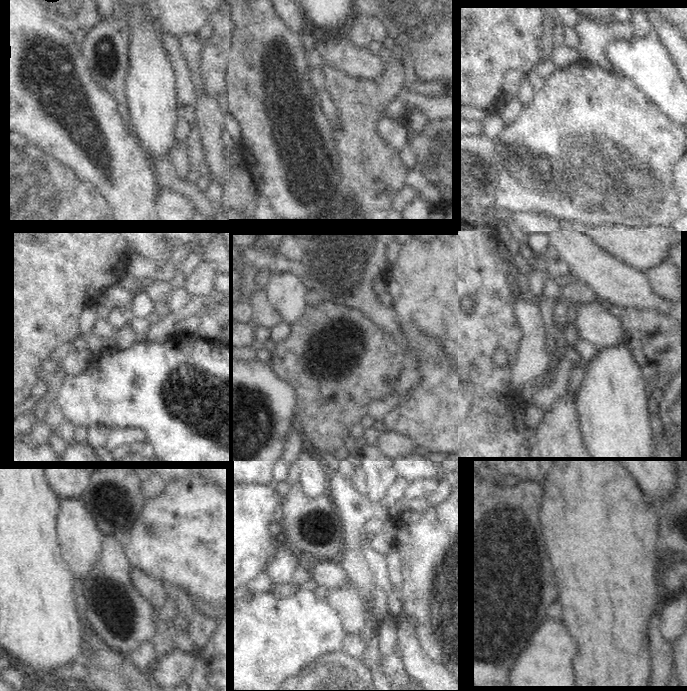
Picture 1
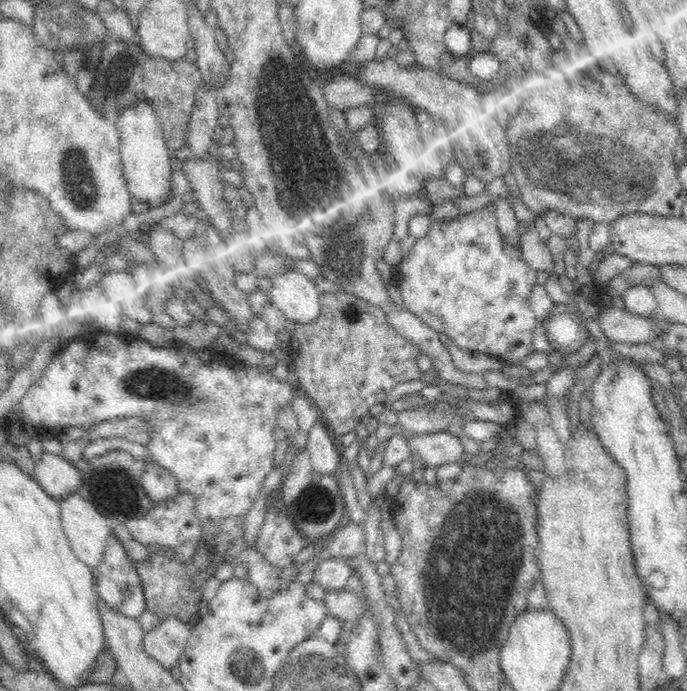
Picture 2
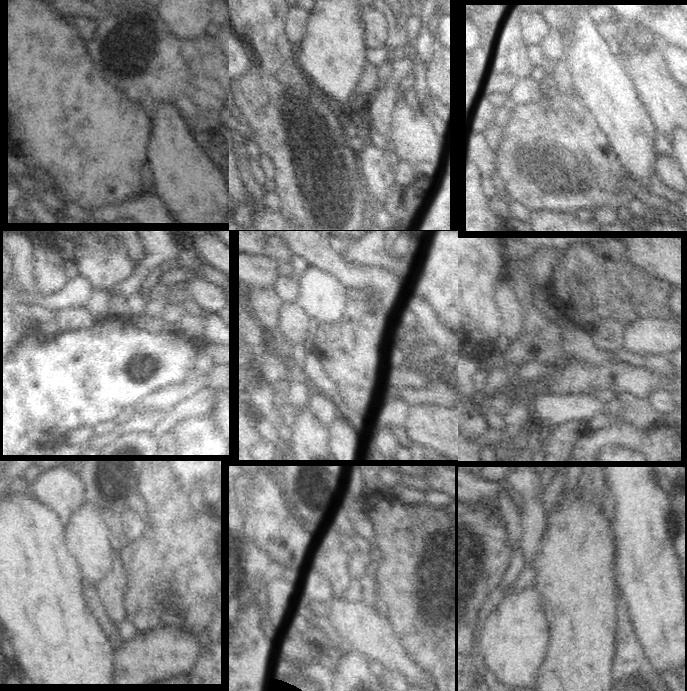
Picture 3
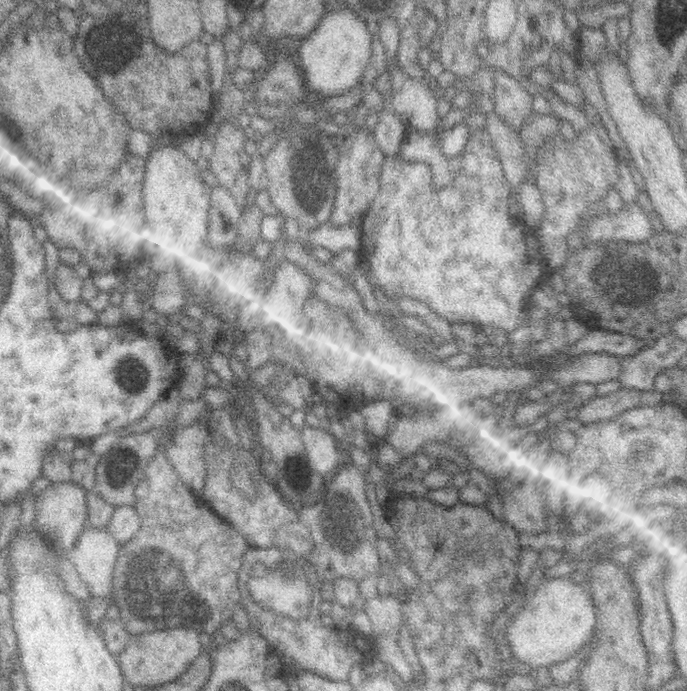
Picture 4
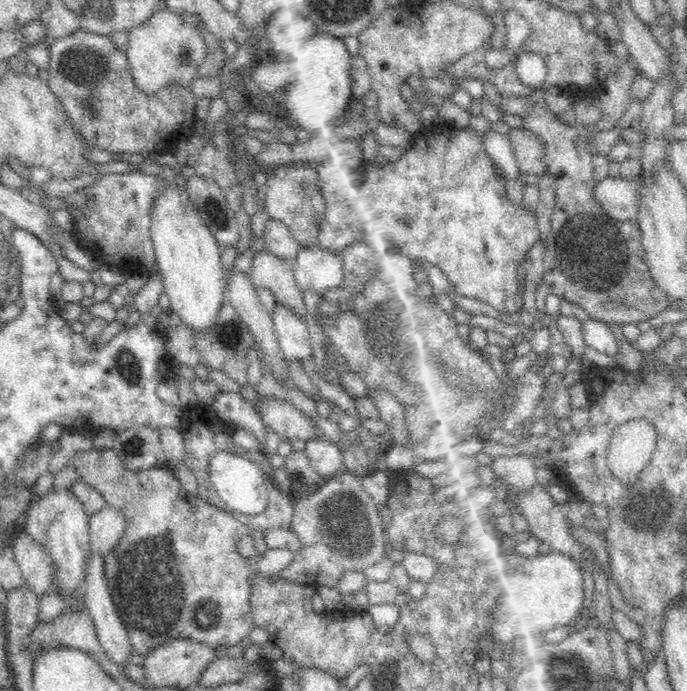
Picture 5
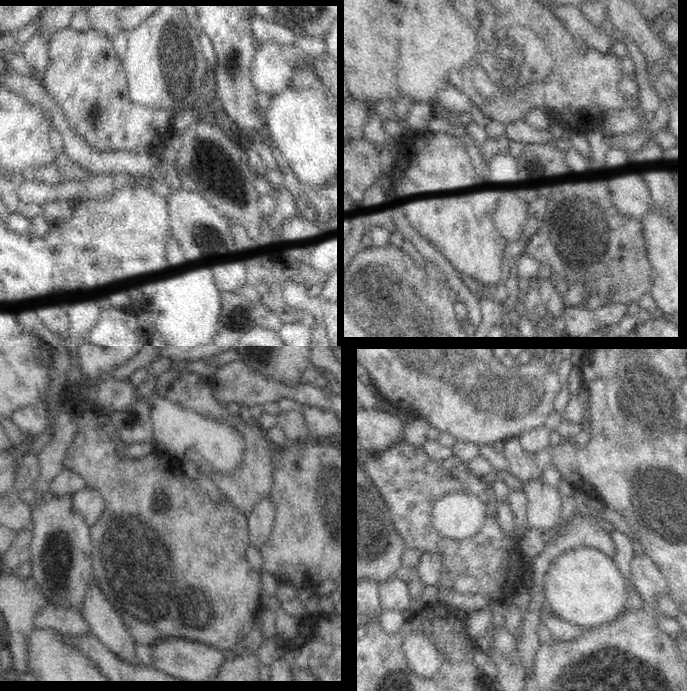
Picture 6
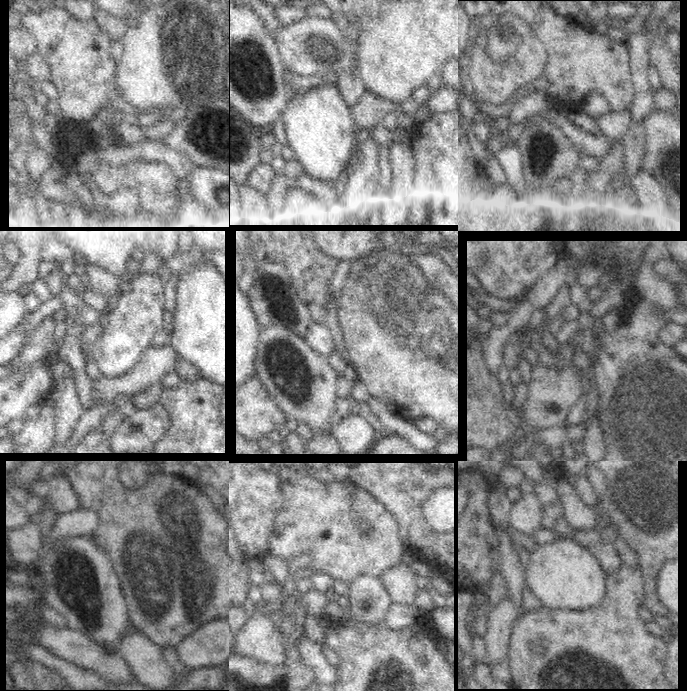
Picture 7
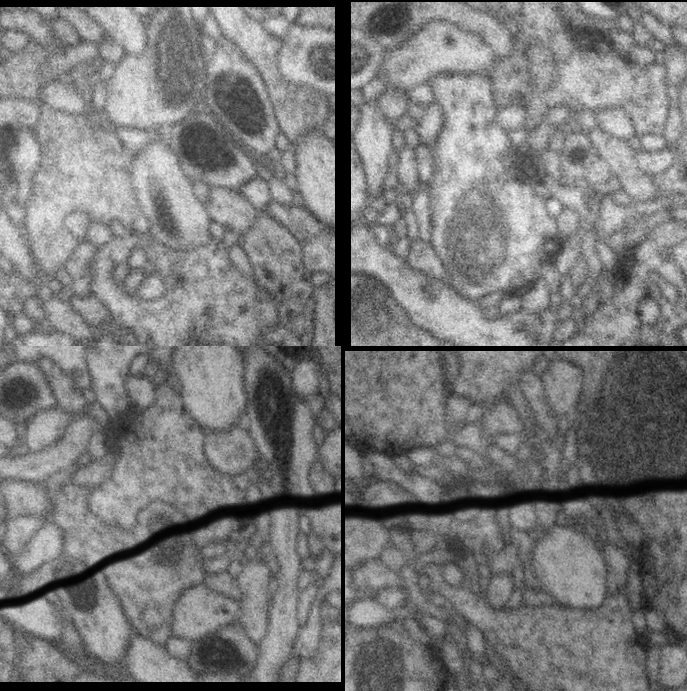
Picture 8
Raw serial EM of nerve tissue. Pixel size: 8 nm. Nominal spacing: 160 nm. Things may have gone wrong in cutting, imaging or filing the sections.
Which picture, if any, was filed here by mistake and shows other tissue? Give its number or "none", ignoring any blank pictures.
none

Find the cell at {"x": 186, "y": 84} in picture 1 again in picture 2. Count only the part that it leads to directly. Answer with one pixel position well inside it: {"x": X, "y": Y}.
{"x": 119, "y": 28}

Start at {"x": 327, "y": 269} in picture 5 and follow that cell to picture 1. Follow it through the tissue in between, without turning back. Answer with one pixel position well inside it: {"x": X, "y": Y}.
{"x": 287, "y": 293}

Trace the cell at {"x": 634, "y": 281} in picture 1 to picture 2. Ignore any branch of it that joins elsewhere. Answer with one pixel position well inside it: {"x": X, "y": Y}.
{"x": 675, "y": 307}

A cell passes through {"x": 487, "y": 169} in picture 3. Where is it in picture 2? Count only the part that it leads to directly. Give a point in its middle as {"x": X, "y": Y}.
{"x": 484, "y": 143}

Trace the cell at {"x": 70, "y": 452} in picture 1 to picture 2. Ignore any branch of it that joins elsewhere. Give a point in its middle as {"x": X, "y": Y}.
{"x": 55, "y": 475}

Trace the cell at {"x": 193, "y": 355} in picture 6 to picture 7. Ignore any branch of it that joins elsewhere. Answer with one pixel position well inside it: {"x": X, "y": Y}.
{"x": 157, "y": 362}

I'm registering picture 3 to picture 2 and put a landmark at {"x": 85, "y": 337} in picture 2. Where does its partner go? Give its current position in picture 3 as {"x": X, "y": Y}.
{"x": 97, "y": 331}

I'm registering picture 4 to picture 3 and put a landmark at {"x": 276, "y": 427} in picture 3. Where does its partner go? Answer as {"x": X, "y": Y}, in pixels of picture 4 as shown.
{"x": 250, "y": 446}

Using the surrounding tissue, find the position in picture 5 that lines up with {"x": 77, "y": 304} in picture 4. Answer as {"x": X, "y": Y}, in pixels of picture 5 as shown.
{"x": 82, "y": 304}

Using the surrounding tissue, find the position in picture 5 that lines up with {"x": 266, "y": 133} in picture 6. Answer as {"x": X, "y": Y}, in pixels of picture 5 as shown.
{"x": 281, "y": 122}

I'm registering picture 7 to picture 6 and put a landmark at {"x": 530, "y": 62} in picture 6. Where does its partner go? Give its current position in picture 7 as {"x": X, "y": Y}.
{"x": 522, "y": 48}

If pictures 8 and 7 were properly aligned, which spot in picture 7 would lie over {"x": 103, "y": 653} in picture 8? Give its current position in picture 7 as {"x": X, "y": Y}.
{"x": 115, "y": 672}

